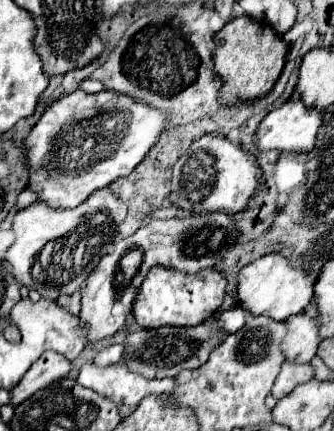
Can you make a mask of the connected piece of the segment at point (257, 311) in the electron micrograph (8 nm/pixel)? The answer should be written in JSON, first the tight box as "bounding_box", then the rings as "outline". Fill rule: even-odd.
{"bounding_box":[237,255,315,321],"outline":[[[265,255],[245,265],[237,277],[237,299],[241,307],[247,307],[251,315],[267,315],[277,321],[285,321],[291,315],[301,313],[313,299],[315,277],[303,269],[295,269],[281,255]]]}

